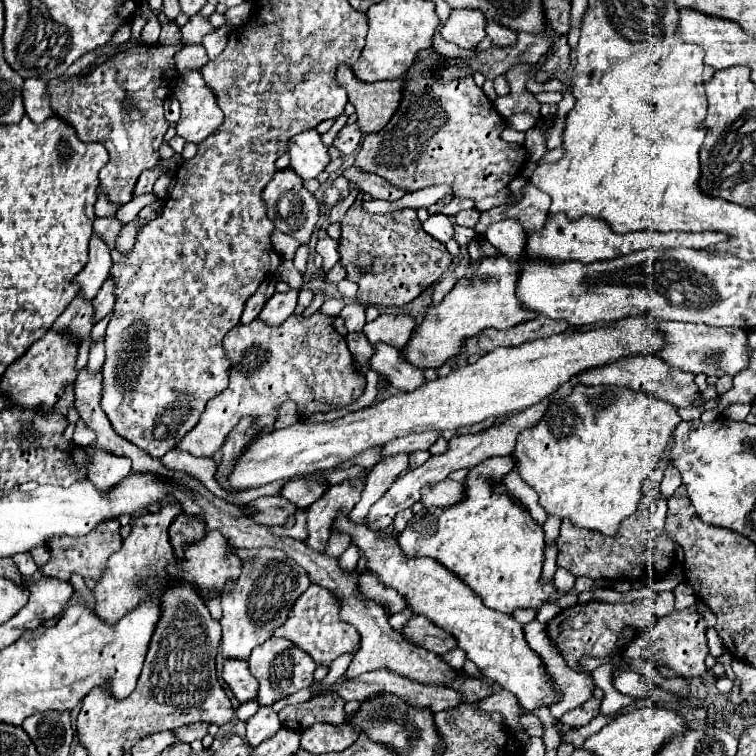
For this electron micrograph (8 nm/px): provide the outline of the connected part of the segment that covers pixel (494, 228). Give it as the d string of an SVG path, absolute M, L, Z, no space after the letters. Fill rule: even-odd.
M504 219L486 229L484 235L496 249L500 249L508 259L522 259L524 245L526 245L526 233L524 227L518 223L518 219Z

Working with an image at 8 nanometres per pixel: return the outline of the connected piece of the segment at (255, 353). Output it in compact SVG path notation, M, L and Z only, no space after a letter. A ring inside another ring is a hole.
M316 311L312 317L290 315L290 319L286 319L286 323L282 323L278 327L270 327L270 325L262 323L262 319L254 319L250 325L236 325L224 337L224 349L232 361L230 383L222 393L218 393L216 397L210 399L198 425L178 443L178 449L188 451L196 457L212 457L224 445L228 433L238 425L238 421L244 415L256 417L258 427L272 427L278 417L276 407L284 401L294 401L298 405L300 415L308 417L312 413L346 407L348 403L358 399L364 391L364 375L354 369L354 361L350 357L346 341L342 335L338 335L334 331L332 323L334 323L332 317Z

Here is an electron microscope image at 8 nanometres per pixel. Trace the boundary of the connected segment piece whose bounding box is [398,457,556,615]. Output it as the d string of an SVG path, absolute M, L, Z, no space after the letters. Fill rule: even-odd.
M490 457L476 465L466 479L466 499L446 507L446 509L424 509L416 513L406 529L398 535L398 545L406 557L430 557L442 563L448 571L460 577L472 591L476 591L484 605L512 615L516 609L540 609L548 601L556 587L552 583L542 583L542 561L544 561L544 531L530 517L524 505L514 505L508 495L498 495L492 491L492 483L502 483L502 477L514 467L512 457Z

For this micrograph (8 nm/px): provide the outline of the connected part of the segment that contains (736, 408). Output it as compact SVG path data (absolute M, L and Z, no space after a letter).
M734 403L730 405L728 409L724 409L724 417L726 419L732 419L732 421L744 421L746 415L750 413L750 405L744 405L744 403Z

